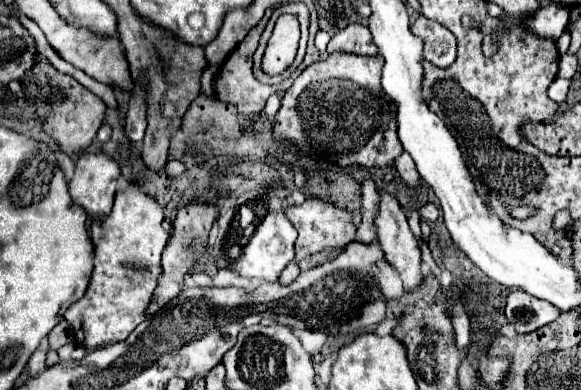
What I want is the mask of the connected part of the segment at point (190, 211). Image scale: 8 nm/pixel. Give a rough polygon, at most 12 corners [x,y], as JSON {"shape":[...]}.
{"shape":[[213,204],[179,210],[163,252],[163,274],[147,314],[181,292],[183,276],[207,250]]}

